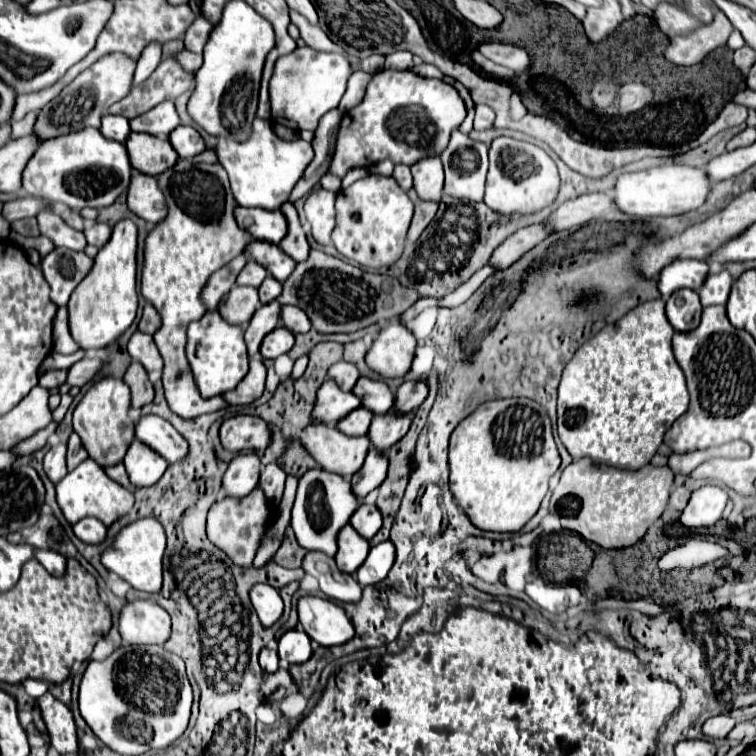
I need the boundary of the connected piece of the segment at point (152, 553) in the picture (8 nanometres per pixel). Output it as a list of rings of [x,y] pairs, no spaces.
[[[137,520],[129,526],[125,526],[113,540],[113,544],[101,554],[101,564],[115,572],[119,578],[129,582],[135,590],[143,592],[159,592],[161,590],[161,560],[165,552],[165,532],[163,526],[153,520]]]

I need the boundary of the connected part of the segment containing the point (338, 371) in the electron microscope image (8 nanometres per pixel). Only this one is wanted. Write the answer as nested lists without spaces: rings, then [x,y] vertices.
[[[341,360],[341,362],[337,362],[337,364],[333,364],[331,368],[329,368],[329,378],[333,378],[335,382],[337,382],[337,386],[341,388],[341,390],[345,390],[345,392],[349,392],[349,390],[353,390],[353,386],[355,386],[355,382],[359,380],[359,370],[355,368],[355,364],[351,364],[351,362],[345,362],[345,360]]]

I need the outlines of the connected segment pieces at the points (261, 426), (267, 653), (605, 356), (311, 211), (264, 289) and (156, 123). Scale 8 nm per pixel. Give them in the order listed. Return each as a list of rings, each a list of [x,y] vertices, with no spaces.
[[[241,414],[221,424],[221,444],[225,450],[231,450],[231,452],[265,450],[269,446],[271,436],[273,434],[271,434],[269,422],[261,416]]]
[[[263,648],[261,654],[259,654],[259,664],[265,672],[275,672],[277,670],[277,652],[275,650],[269,650],[269,648]]]
[[[659,298],[639,304],[619,322],[605,326],[575,352],[573,360],[563,370],[557,402],[557,432],[573,458],[589,456],[595,464],[607,464],[621,470],[637,470],[651,462],[665,432],[689,406],[685,376],[671,350],[673,334],[675,330],[665,316],[665,300]]]
[[[313,190],[305,200],[305,216],[311,224],[313,238],[327,246],[331,242],[331,230],[335,226],[335,192],[329,190]]]
[[[267,276],[265,282],[259,286],[259,298],[261,298],[261,304],[273,302],[279,294],[281,294],[281,284],[279,284],[275,278]]]
[[[161,102],[153,110],[141,114],[141,118],[131,120],[133,132],[147,132],[157,138],[169,138],[169,134],[181,124],[181,118],[173,102]]]

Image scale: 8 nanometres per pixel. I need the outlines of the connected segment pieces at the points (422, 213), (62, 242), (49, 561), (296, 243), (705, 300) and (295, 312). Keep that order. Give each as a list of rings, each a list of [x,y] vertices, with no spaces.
[[[413,188],[409,190],[409,198],[411,198],[413,204],[415,204],[415,216],[413,216],[409,234],[407,234],[407,242],[415,242],[415,240],[421,236],[421,232],[427,228],[427,224],[433,220],[435,212],[437,212],[437,204],[435,204],[435,202],[425,202],[425,200],[421,200]]]
[[[43,212],[37,216],[41,236],[47,236],[55,248],[69,248],[69,250],[83,250],[87,246],[83,232],[69,228],[61,216],[55,212]]]
[[[35,550],[35,560],[53,576],[61,576],[65,572],[65,556],[53,550]]]
[[[285,202],[281,206],[281,212],[285,214],[287,222],[289,222],[289,234],[281,240],[281,248],[295,260],[295,262],[305,262],[305,258],[309,256],[309,242],[307,242],[307,236],[299,224],[299,216],[297,216],[297,210],[291,202]]]
[[[723,270],[719,274],[707,274],[707,278],[699,290],[701,305],[707,307],[713,306],[713,304],[727,304],[731,284],[733,284],[733,278],[727,270]]]
[[[283,306],[281,308],[281,322],[285,328],[289,328],[293,334],[305,334],[313,326],[309,324],[307,314],[299,306]]]

